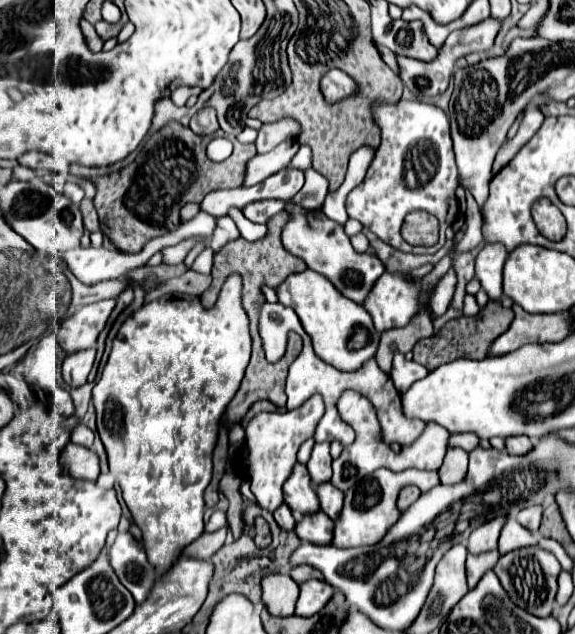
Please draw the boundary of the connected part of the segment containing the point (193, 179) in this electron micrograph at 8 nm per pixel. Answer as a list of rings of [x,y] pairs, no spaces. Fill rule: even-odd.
[[[171,122],[145,142],[141,154],[127,168],[103,178],[93,178],[93,184],[97,186],[95,208],[101,224],[107,228],[103,232],[119,250],[141,252],[149,240],[179,228],[179,210],[187,202],[201,202],[213,190],[243,186],[247,162],[257,154],[255,146],[233,140],[235,150],[231,158],[225,162],[211,162],[205,148],[217,136],[225,134],[219,130],[215,136],[199,136],[193,134],[191,128]]]

